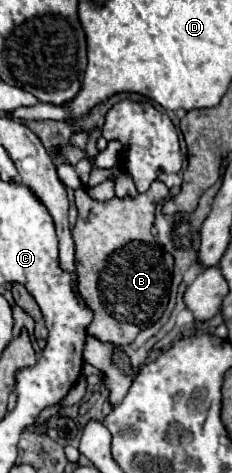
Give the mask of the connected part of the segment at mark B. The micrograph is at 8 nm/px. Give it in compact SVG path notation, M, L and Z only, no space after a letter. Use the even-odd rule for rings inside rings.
M158 180L144 194L108 202L90 198L84 188L76 190L78 222L72 238L76 244L78 292L94 312L88 334L100 342L116 346L134 342L136 334L158 322L166 304L176 298L182 274L174 274L172 256L152 236L156 204L166 196L168 188Z

